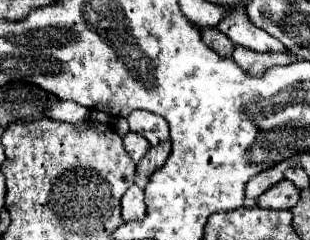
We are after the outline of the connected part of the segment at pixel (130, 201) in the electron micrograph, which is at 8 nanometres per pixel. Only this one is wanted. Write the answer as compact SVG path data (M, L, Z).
M132 185L122 199L122 219L132 221L132 219L142 219L144 217L144 191L138 185Z

